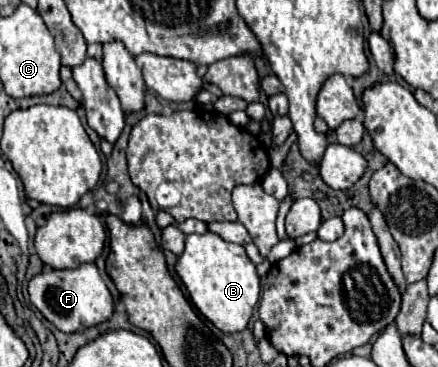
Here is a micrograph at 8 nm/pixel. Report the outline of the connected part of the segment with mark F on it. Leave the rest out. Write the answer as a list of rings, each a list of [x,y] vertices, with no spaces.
[[[92,262],[80,264],[74,270],[42,270],[28,282],[28,296],[42,316],[62,332],[76,332],[82,326],[96,326],[114,312],[112,294],[108,292],[96,264]]]

